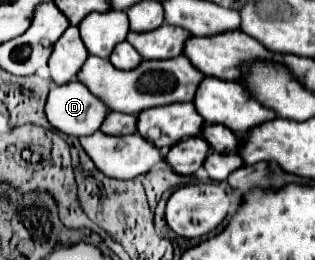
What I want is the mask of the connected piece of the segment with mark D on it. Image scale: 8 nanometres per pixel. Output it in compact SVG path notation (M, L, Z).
M78 80L54 86L46 100L46 116L52 128L68 136L94 134L108 108Z

